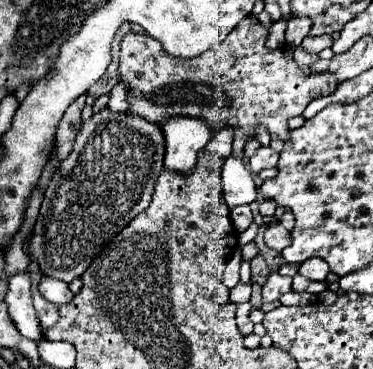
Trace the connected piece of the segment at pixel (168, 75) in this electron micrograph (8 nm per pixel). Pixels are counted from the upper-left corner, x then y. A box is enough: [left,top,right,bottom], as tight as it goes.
[119,16,339,140]

